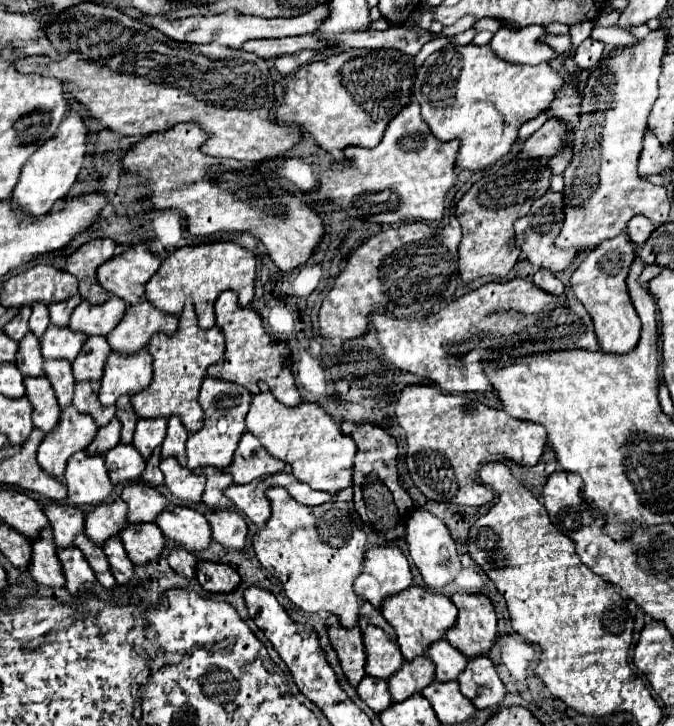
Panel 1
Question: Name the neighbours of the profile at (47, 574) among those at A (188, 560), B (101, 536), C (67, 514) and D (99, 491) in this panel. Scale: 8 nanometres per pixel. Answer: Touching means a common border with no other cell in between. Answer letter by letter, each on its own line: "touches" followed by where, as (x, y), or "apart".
A: apart
B: apart
C: touches (53, 537)
D: apart

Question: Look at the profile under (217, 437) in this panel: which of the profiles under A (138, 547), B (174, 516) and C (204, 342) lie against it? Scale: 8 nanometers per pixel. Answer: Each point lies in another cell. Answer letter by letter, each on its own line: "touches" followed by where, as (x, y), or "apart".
A: apart
B: apart
C: touches (200, 407)

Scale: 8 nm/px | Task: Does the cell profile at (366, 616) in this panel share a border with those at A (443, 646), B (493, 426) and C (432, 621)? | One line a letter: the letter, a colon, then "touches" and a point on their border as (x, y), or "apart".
A: apart
B: apart
C: touches (394, 634)

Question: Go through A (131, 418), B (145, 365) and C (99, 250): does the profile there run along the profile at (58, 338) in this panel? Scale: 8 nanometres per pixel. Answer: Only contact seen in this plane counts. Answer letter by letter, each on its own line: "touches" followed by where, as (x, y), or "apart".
A: apart
B: apart
C: apart

